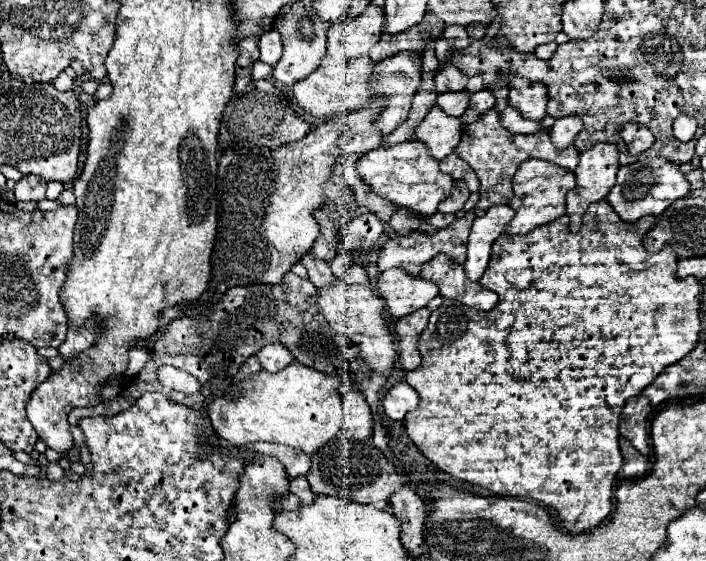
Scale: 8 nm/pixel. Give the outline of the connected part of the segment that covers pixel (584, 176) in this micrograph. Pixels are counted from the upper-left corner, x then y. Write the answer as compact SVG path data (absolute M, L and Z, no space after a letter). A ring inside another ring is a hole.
M596 144L588 152L580 154L580 162L574 170L576 186L568 194L566 214L570 218L570 232L578 232L582 226L582 214L588 204L604 200L616 182L618 152L614 144Z

